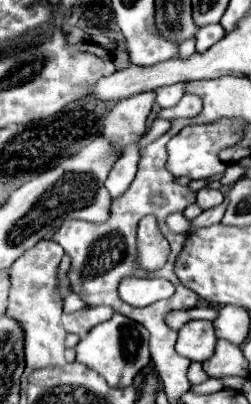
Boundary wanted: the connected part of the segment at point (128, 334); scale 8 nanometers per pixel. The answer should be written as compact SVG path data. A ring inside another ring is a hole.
M114 312L114 316L98 326L94 326L76 346L76 360L86 364L88 368L96 370L100 376L106 378L108 386L112 388L126 388L134 382L134 376L148 366L150 352L148 352L148 330L130 320L124 314Z

